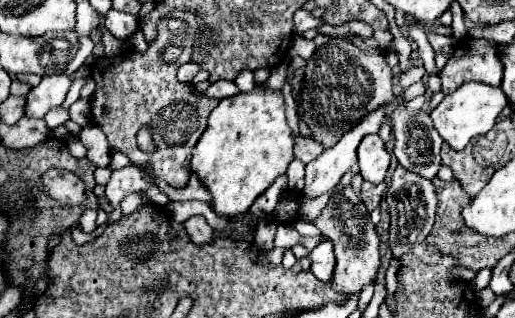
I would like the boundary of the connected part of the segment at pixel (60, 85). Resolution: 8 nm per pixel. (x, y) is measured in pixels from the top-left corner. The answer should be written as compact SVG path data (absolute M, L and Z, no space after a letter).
M51 75L43 77L43 81L31 89L27 95L25 115L27 117L45 117L45 113L53 107L59 107L65 101L65 95L75 81L75 75Z

